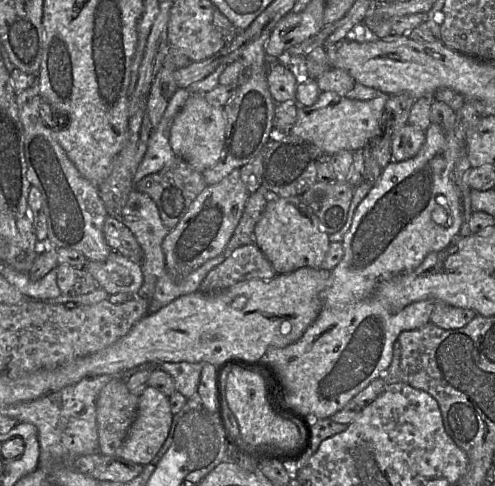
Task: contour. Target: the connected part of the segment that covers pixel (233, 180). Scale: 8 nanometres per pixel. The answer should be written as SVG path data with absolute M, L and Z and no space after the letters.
M240 169L233 170L219 183L207 186L163 240L162 249L168 272L176 278L185 277L208 260L222 254L242 217L249 196L241 180Z

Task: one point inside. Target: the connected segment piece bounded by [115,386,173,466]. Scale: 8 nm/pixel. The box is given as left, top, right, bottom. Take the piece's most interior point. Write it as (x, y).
(147, 434)

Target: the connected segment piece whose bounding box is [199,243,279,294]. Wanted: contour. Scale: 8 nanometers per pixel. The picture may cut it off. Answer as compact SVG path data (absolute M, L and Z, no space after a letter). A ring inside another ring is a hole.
M253 243L235 249L221 264L214 267L199 286L202 293L215 293L229 288L239 282L251 279L270 280L279 274L276 273L270 261L259 247Z

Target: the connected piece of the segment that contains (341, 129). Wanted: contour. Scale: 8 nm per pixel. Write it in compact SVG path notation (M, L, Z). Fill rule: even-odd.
M332 91L321 92L313 105L298 106L297 120L289 134L315 144L325 156L332 156L341 150L354 153L382 133L385 104L388 98L388 94L381 93L372 100L361 101L340 96Z

